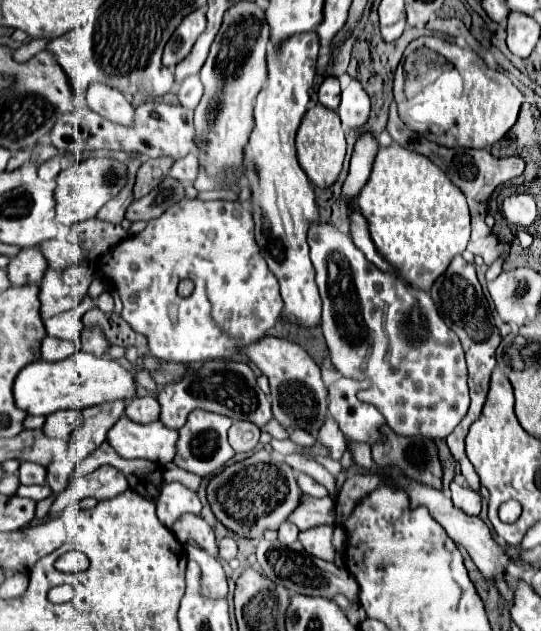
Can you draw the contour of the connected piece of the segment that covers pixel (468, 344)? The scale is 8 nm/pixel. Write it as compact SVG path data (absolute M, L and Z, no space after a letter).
M457 255L451 261L451 265L447 267L447 271L433 283L431 299L435 301L435 307L441 315L441 319L445 321L445 325L457 333L457 337L463 345L463 351L465 351L467 371L469 371L467 381L469 381L471 407L469 407L467 415L463 417L463 421L457 425L457 429L447 437L447 445L451 449L453 459L461 465L461 473L467 479L469 487L479 491L479 475L475 473L473 465L467 461L467 455L465 455L465 435L467 435L469 425L479 417L479 413L483 409L483 403L485 403L485 397L487 397L487 391L489 391L489 377L491 377L491 371L495 367L495 349L501 341L501 335L499 335L499 329L493 323L493 315L489 311L489 303L487 303L487 299L481 291L479 281L477 281L475 267L471 263L467 263L461 255Z

